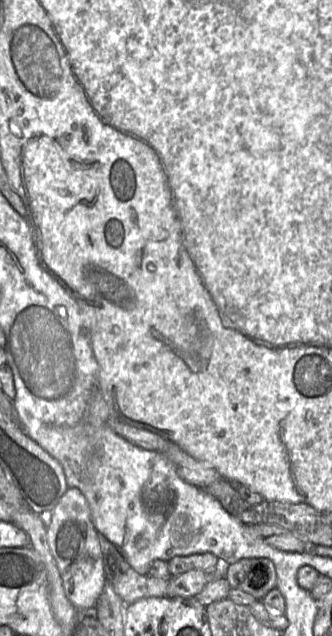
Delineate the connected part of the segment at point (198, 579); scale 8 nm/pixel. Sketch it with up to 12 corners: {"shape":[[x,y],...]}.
{"shape":[[190,570],[171,576],[167,597],[194,597],[216,577],[214,571]]}

